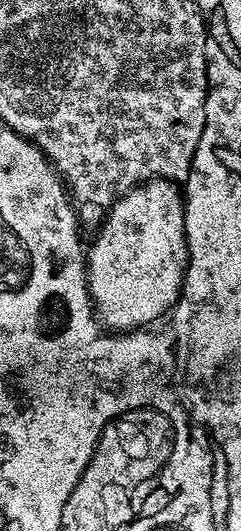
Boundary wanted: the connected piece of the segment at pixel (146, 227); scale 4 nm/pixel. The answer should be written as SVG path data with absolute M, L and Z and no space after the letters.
M153 177L147 181L141 182L139 185L128 188L117 198L116 202L111 207L107 208L104 219L104 224L100 227L100 232L96 235L96 240L93 241L92 247L87 248L86 251L86 266L88 268L88 294L92 297L92 305L94 314L101 324L109 332L112 333L127 333L137 329L147 328L155 319L160 319L169 314L172 308L176 306L176 302L180 300L181 294L184 290L184 274L188 268L188 238L184 232L184 197L181 188L177 186L171 179L161 179Z

